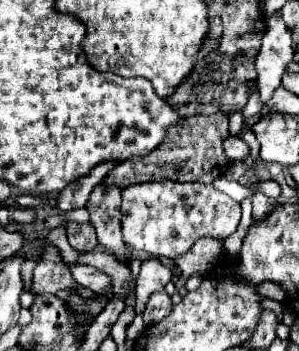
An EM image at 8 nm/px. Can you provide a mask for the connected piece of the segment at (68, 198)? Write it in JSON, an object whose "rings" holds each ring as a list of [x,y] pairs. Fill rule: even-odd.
{"rings":[[[103,161],[99,163],[87,177],[79,177],[75,183],[69,183],[59,195],[57,195],[57,209],[71,211],[77,207],[85,207],[89,201],[89,195],[95,185],[99,185],[105,175],[115,167],[115,161]]]}

